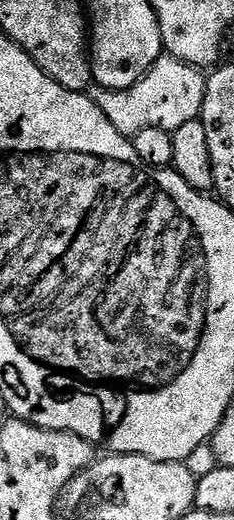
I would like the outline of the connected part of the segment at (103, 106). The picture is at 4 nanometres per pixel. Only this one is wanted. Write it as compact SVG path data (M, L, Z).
M162 53L161 57L155 60L153 67L131 89L97 88L92 91L91 97L103 112L103 116L107 116L111 124L115 124L120 134L132 136L147 128L174 132L188 121L200 119L206 81L206 75L198 67L187 64L170 54Z

